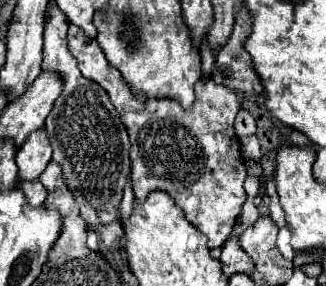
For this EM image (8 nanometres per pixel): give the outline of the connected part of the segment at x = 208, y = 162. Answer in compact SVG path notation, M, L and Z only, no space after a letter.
M71 25L67 41L71 55L79 63L81 75L107 91L127 127L131 139L131 181L137 201L143 201L147 193L153 191L169 193L187 213L187 221L207 235L209 249L221 247L229 239L235 219L247 199L243 189L247 171L239 151L239 137L233 129L235 115L241 109L237 95L229 87L217 85L207 77L197 81L195 101L189 109L183 109L179 101L169 97L147 99L131 91L121 71L109 65L95 39Z

